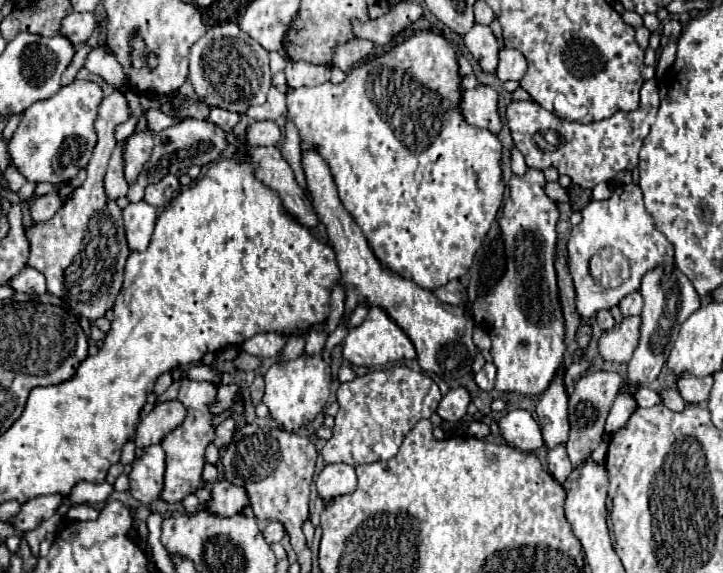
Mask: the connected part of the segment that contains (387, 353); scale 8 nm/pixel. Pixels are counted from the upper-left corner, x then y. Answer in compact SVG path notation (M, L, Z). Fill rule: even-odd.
M371 307L367 313L367 319L363 325L349 329L345 341L343 341L343 357L351 365L363 365L363 367L377 367L385 363L403 363L409 359L415 359L415 347L407 333L387 315L383 307Z

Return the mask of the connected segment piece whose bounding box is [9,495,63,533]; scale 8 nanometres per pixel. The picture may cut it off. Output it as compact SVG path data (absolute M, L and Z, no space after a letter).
M47 495L47 497L31 499L29 503L21 505L21 511L17 515L13 515L13 519L9 519L9 525L21 533L31 531L41 521L49 519L55 513L55 509L61 505L61 499L63 499L61 495Z

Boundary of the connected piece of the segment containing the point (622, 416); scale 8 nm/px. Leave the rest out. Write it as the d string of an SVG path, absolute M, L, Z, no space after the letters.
M621 391L609 411L609 417L605 423L605 437L611 437L615 431L625 427L635 409L637 409L637 401L633 399L633 395L629 395L629 391Z

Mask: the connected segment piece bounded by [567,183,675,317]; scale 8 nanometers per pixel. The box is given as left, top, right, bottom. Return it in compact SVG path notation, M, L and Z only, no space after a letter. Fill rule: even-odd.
M627 185L621 191L615 191L609 199L605 201L591 201L583 211L583 221L573 227L567 249L569 249L569 271L575 283L577 291L577 311L581 317L593 317L601 309L611 309L615 307L625 295L639 291L641 279L647 271L659 265L675 265L673 259L673 245L667 241L667 237L657 231L651 215L647 213L643 205L643 193L639 185ZM603 247L613 247L619 249L631 267L631 277L619 285L617 289L607 289L595 283L595 279L589 273L589 259L599 253Z

